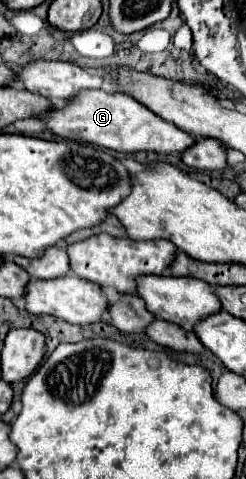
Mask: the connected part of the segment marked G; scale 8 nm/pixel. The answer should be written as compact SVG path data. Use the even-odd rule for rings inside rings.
M84 90L72 98L72 104L48 112L44 118L46 126L68 140L98 144L100 148L116 152L156 152L156 154L182 154L188 150L196 138L182 132L174 124L168 124L156 116L150 108L140 104L126 92L108 94L104 90Z

